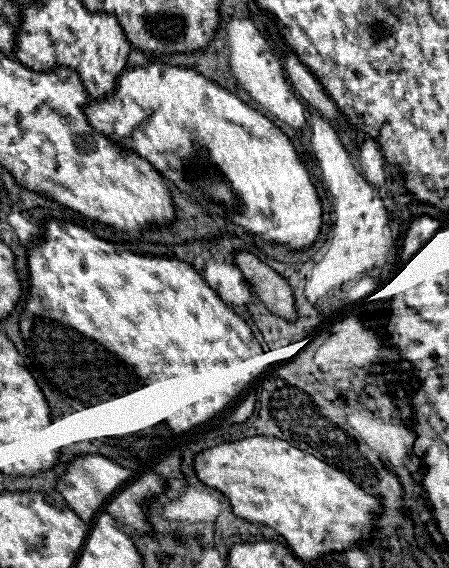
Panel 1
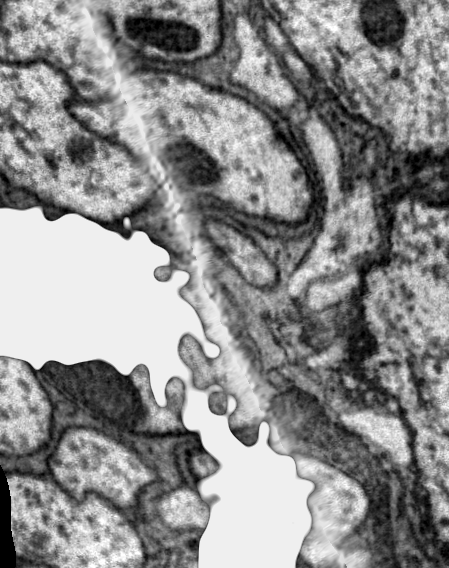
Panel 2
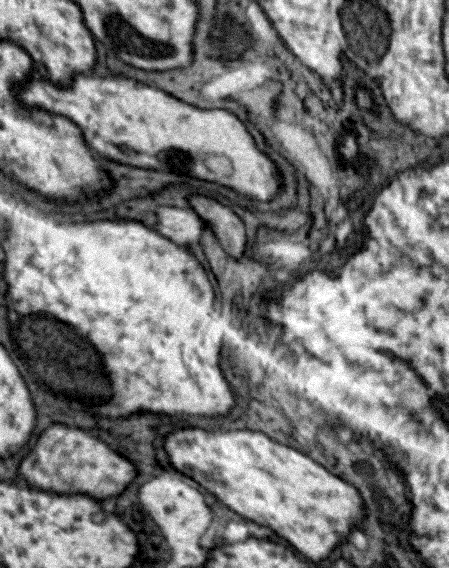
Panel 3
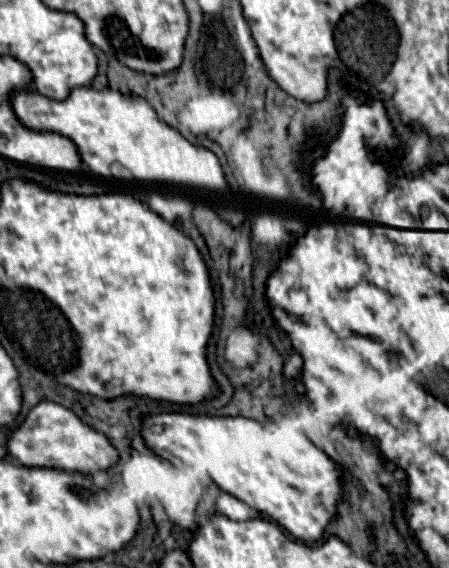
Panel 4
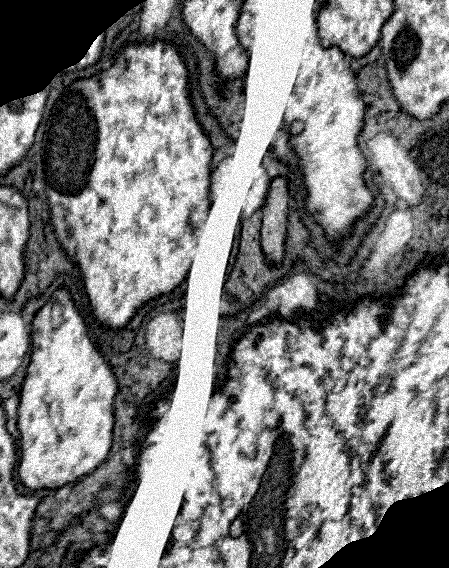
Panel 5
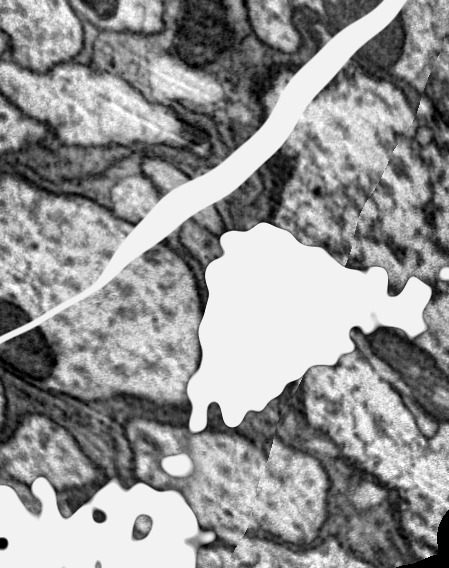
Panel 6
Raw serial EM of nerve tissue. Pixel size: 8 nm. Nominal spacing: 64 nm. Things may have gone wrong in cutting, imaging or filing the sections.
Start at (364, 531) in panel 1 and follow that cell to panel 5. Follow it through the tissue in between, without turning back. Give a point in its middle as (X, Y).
(67, 394)

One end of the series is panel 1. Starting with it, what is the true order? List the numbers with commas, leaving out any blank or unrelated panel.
1, 2, 3, 4, 5, 6

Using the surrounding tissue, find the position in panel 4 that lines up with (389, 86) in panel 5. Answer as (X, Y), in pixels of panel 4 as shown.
(131, 62)

